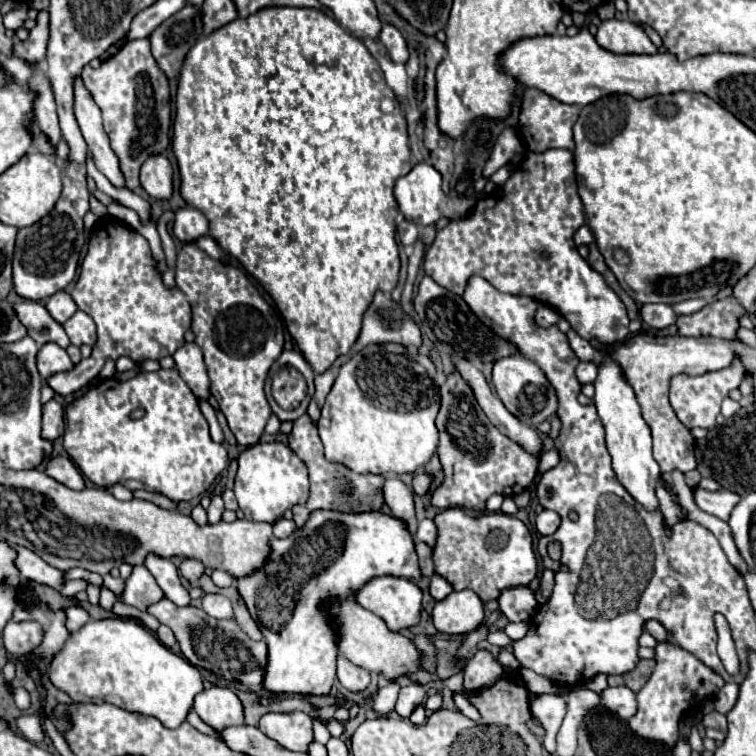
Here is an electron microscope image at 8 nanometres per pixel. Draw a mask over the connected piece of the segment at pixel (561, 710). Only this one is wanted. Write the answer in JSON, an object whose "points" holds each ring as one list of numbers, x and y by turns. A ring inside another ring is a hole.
{"points":[[543,693,543,695,535,695,531,701,531,713,539,719,539,723,545,729,543,747,551,755,555,753,555,735,561,727,565,711,567,711,567,701,563,695]]}

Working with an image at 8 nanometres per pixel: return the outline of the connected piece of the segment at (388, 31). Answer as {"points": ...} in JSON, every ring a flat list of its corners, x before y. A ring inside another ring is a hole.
{"points":[[383,23,381,27,381,33,379,33,379,41,385,45,385,49,389,51,391,59,395,63,405,63,407,61,407,45,405,45,405,39,401,37,401,33,389,25,389,23]]}

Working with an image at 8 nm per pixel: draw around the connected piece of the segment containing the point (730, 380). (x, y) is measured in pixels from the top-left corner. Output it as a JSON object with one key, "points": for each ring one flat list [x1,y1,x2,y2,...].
{"points":[[735,361,731,367,721,369,721,371,713,371,713,373,705,373,701,377,689,377,689,375,675,375,671,377,671,387,669,387,669,401,673,411,677,413,677,417,681,419,683,425,687,425,689,429,693,427,703,427,709,429,715,425,715,417,721,411,721,401,727,397,727,393,735,387,739,387,741,379,745,377,745,371,741,367,739,361]]}

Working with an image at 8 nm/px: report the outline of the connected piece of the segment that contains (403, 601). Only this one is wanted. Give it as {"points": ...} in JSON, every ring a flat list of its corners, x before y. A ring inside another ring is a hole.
{"points":[[375,577,355,595,355,601,381,617,391,631,409,629,421,619,423,591,403,577]]}

